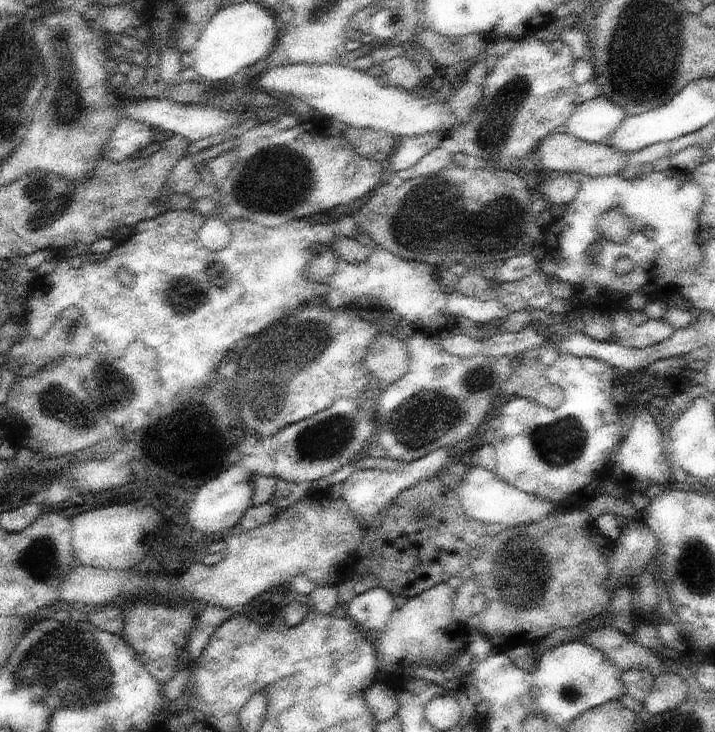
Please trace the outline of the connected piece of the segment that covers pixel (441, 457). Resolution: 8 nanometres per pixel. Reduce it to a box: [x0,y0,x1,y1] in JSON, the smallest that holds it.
[343,446,459,530]

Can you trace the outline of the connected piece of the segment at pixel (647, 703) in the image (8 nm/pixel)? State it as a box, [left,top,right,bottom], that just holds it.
[643,671,688,715]

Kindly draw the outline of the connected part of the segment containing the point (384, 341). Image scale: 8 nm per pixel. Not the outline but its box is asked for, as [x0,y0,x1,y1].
[364,330,410,384]

